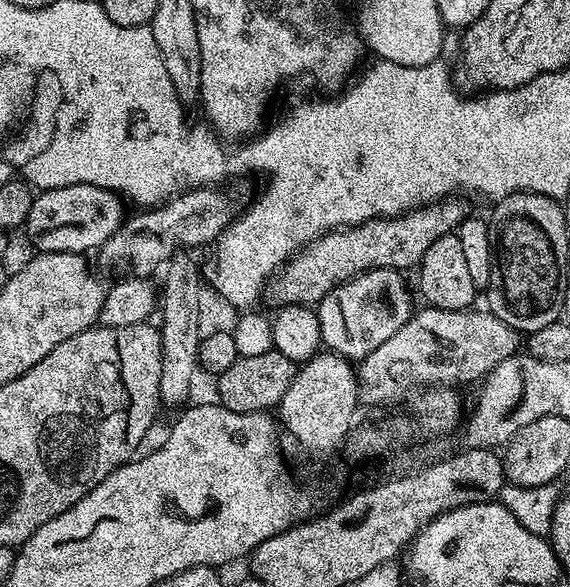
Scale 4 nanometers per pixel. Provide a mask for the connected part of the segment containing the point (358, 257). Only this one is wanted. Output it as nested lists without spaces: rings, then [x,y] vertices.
[[[449,197],[438,203],[429,203],[426,207],[417,207],[414,211],[408,211],[405,215],[398,215],[395,219],[371,219],[365,223],[359,223],[357,227],[341,227],[330,231],[326,235],[319,235],[312,243],[307,243],[300,251],[297,251],[275,275],[268,281],[266,299],[273,303],[273,308],[279,309],[290,305],[315,305],[330,293],[338,285],[356,278],[363,271],[370,269],[386,269],[392,267],[395,271],[407,272],[408,267],[419,268],[422,257],[438,237],[446,237],[453,234],[460,222],[469,214],[468,207],[463,203],[463,198]]]

